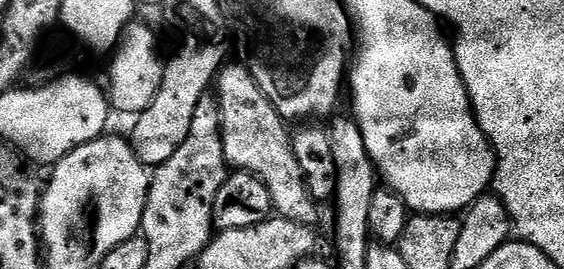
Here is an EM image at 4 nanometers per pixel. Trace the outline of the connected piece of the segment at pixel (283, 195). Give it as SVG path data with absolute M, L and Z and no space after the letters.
M225 65L214 79L214 97L220 106L221 138L227 165L262 179L270 192L272 209L279 217L315 227L318 202L308 188L298 156L294 156L292 134L284 127L287 126L285 119L280 117L274 104L270 104L262 88L258 88L254 76L250 76L248 67Z

